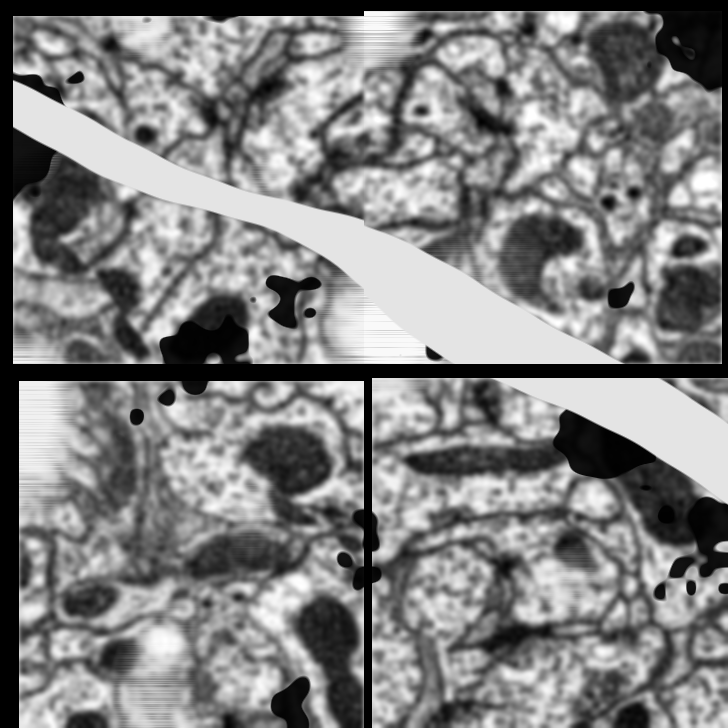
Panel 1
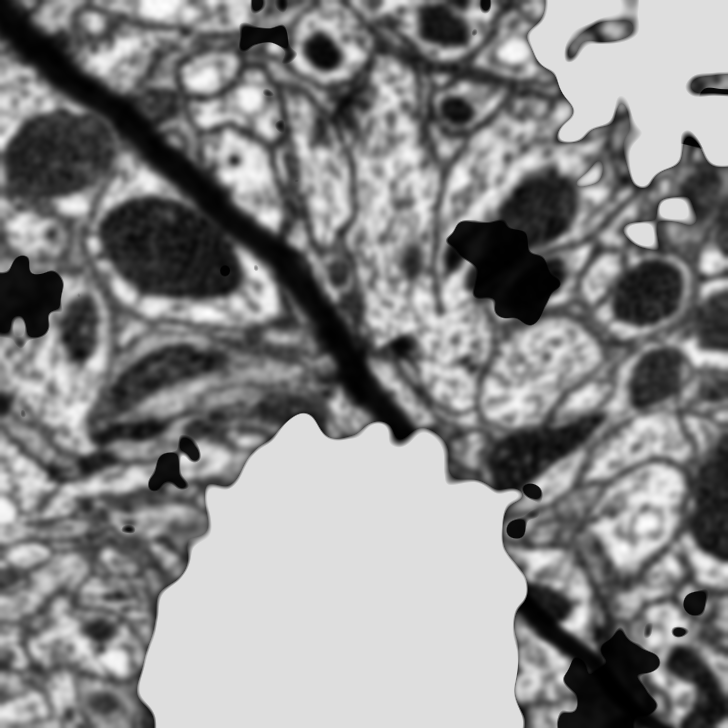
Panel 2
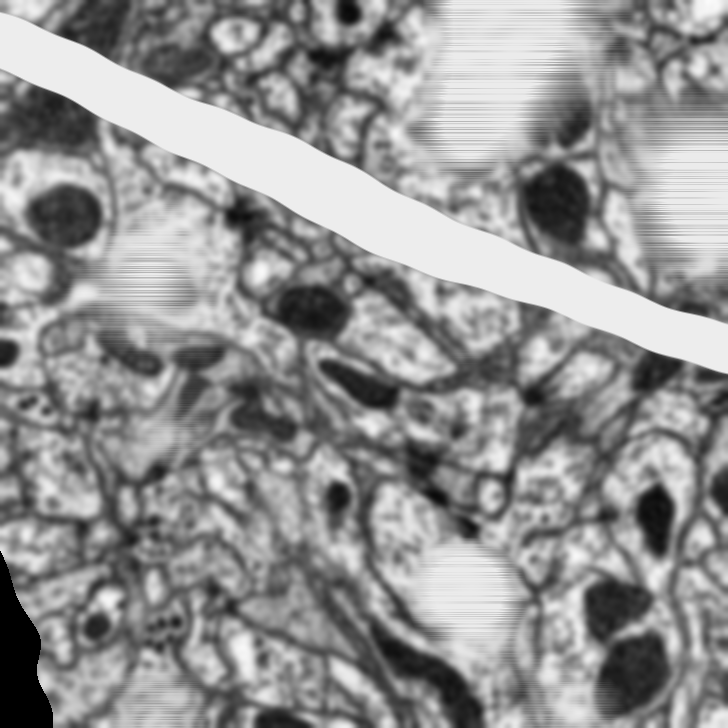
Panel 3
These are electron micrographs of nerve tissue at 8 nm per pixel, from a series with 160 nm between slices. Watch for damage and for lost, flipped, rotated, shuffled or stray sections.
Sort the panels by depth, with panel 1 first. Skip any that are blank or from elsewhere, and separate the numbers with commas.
1, 2, 3

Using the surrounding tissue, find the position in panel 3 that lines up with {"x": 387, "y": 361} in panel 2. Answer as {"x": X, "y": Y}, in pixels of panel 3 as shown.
{"x": 388, "y": 304}

